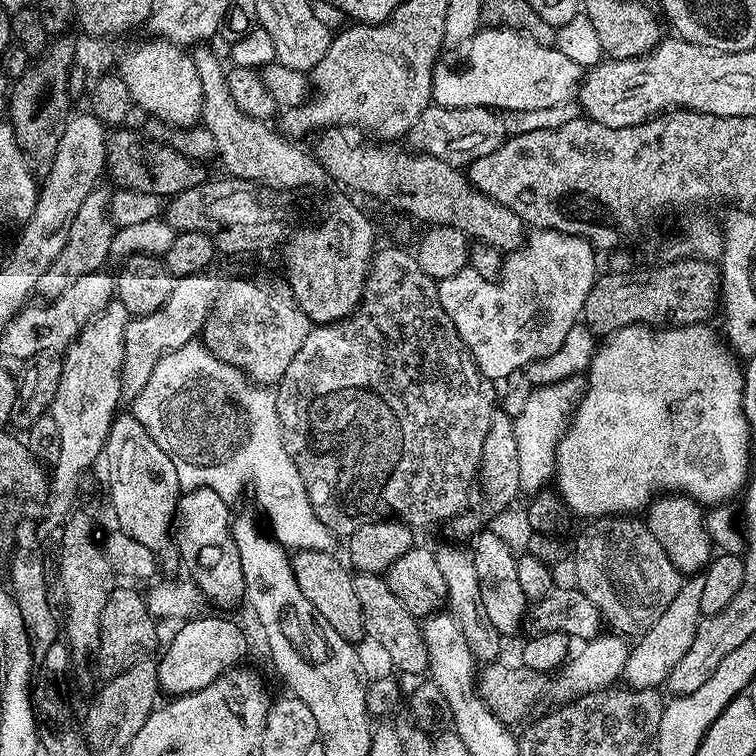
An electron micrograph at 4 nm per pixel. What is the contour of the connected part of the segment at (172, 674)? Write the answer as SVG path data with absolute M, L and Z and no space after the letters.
M201 614L193 619L185 620L172 636L168 649L161 651L158 656L156 669L161 693L175 698L185 696L191 692L200 692L218 676L235 669L236 664L248 652L248 640L244 632L232 620L227 620L227 615L207 616Z

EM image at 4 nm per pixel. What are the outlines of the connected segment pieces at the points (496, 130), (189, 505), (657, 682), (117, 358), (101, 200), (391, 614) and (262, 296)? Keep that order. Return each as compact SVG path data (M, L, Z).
M429 106L409 130L406 140L417 153L445 160L448 164L467 166L479 156L503 146L506 139L503 115L490 108L442 108Z
M189 488L176 503L176 514L174 517L174 548L180 551L180 560L184 568L189 572L191 583L200 589L205 601L217 604L217 609L228 610L236 603L245 599L244 579L242 578L242 558L238 558L238 546L232 537L232 525L230 523L230 506L214 490L209 488Z
M692 574L681 579L678 594L674 594L674 602L666 606L658 622L654 622L654 626L650 626L650 630L644 632L629 649L628 660L621 675L627 687L657 689L667 681L670 670L678 664L679 659L690 648L694 634L700 625L702 589L702 575L700 574Z
M117 299L107 304L84 327L76 341L66 349L62 359L62 378L52 399L50 409L59 431L59 457L50 472L50 501L56 512L73 511L80 479L92 463L101 459L104 444L110 434L112 421L118 415L116 406L122 402L122 358L124 357L124 328L130 317L126 306Z
M98 186L89 194L86 202L82 202L82 206L78 206L78 214L74 214L70 234L66 234L66 246L62 246L58 258L54 258L54 262L50 262L50 270L46 270L46 274L42 274L42 278L38 278L35 291L37 297L58 297L66 290L70 290L70 286L74 286L74 282L78 282L78 278L82 278L82 274L98 272L105 267L104 263L110 260L112 253L110 242L114 231L112 218L108 215L109 203L109 189Z
M356 574L353 575L354 594L358 594L358 602L362 606L362 618L364 619L364 631L370 638L376 638L378 642L382 642L383 648L390 654L393 669L398 673L409 672L410 675L416 676L427 673L428 670L428 651L424 645L424 634L421 625L418 623L417 617L410 614L410 610L406 610L406 606L402 606L402 602L398 602L398 598L394 598L394 594L390 594L390 586L387 579L380 574Z
M240 278L232 280L225 285L215 305L211 308L210 314L204 323L201 332L202 343L211 350L216 358L234 365L255 384L274 386L278 384L290 366L302 343L306 340L311 320L305 311L302 310L297 298L293 295L291 288L285 281L274 282L272 280L248 280Z

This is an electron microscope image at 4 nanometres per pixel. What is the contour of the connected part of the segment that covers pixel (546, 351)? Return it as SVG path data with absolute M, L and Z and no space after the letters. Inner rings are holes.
M557 232L545 237L545 240L538 241L532 248L532 276L528 276L526 269L516 268L512 276L505 275L502 282L497 282L482 278L482 274L469 266L439 281L438 298L442 302L442 310L446 310L450 322L454 322L454 330L458 330L464 347L486 380L503 382L510 374L527 368L532 361L553 354L562 346L570 328L584 315L586 298L598 279L597 249L593 248L590 241L570 234ZM532 291L536 291L536 304L540 309L533 316L528 316L528 292Z

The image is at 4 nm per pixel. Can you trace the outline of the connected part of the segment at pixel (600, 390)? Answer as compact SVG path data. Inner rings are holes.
M704 322L681 324L679 326L649 326L647 324L631 324L607 333L595 345L592 361L586 369L586 391L579 397L574 411L565 427L556 447L556 468L554 471L554 488L560 499L568 507L569 513L576 512L583 518L599 518L601 516L623 516L636 514L647 509L657 490L668 494L691 496L701 506L723 505L731 501L731 496L739 497L748 479L748 419L744 413L744 374L739 359L730 351L727 343L709 325Z

